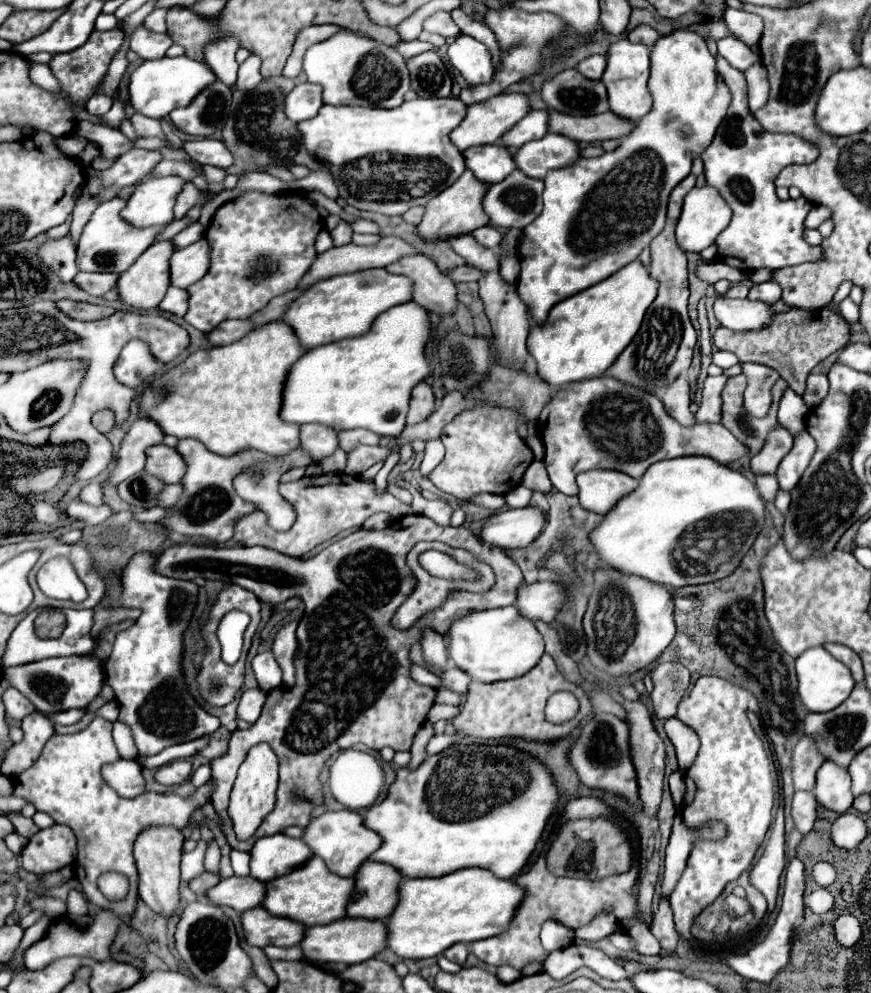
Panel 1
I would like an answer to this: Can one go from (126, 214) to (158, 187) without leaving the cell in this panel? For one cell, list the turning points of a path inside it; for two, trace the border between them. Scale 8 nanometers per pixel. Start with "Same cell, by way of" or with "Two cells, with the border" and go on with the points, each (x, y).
Same cell, by way of (144, 205)

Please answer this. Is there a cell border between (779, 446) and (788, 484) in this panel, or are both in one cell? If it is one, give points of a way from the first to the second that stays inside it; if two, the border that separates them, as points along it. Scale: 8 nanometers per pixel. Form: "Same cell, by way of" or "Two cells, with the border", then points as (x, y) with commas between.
Two cells, with the border (775, 475), (777, 468), (781, 463), (781, 460), (791, 451), (791, 448), (793, 447), (794, 437)

